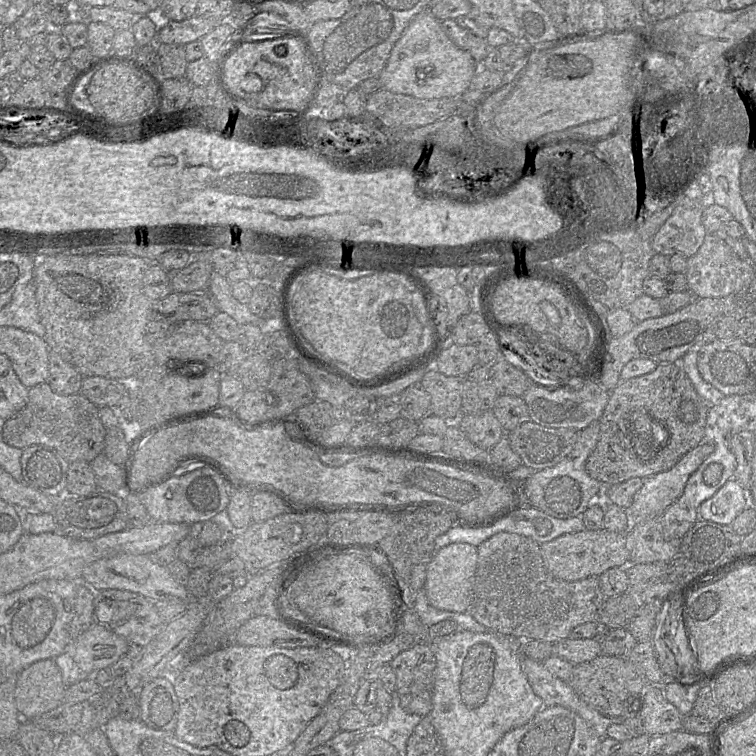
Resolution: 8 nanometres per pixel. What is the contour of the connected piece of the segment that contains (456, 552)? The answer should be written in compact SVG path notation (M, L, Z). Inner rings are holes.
M467 543L450 544L436 552L427 564L427 577L424 585L429 604L442 611L468 612L472 602L477 558L477 547Z

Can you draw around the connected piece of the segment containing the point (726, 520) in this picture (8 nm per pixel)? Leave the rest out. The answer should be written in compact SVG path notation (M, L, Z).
M732 478L711 498L701 503L698 515L703 520L730 525L736 516L749 505L749 494Z

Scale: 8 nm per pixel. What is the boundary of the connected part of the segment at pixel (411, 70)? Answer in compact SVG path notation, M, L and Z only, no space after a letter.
M430 10L416 14L395 43L379 79L381 88L422 99L459 98L468 89L479 65L444 33Z

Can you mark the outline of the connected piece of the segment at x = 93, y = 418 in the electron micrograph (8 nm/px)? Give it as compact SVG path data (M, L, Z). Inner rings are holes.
M48 383L29 388L26 405L4 420L2 438L9 446L24 449L45 445L55 449L69 463L91 463L104 451L106 428L99 417L99 408L82 394L59 395Z

